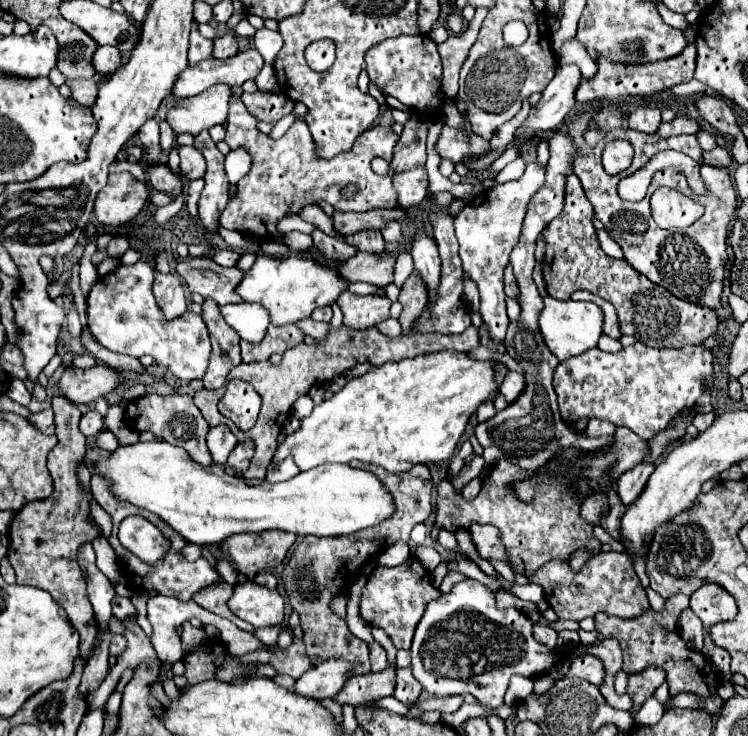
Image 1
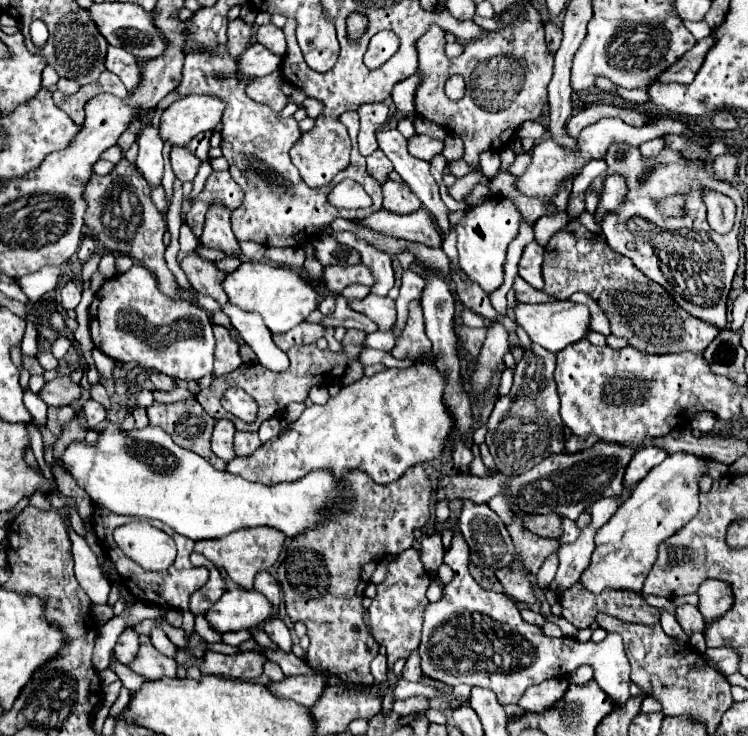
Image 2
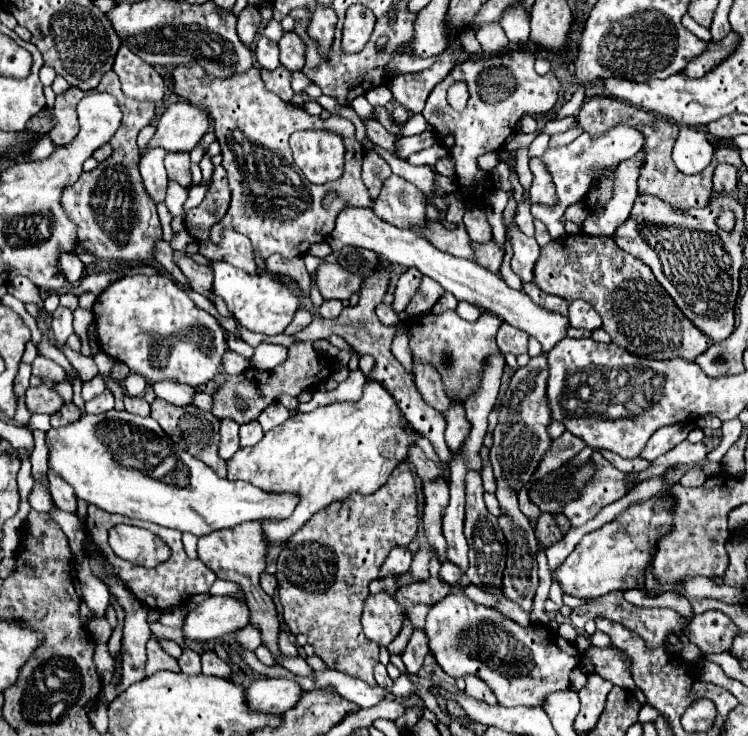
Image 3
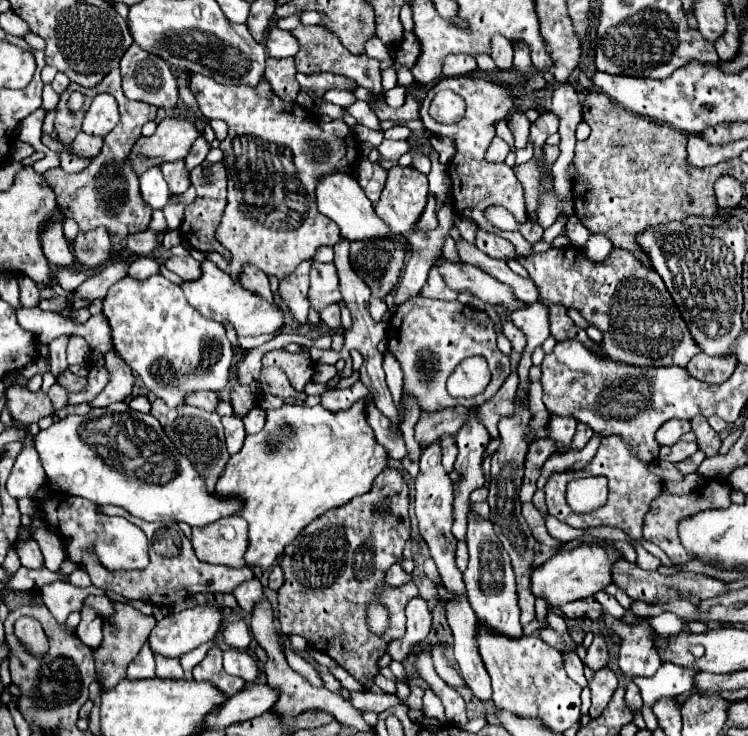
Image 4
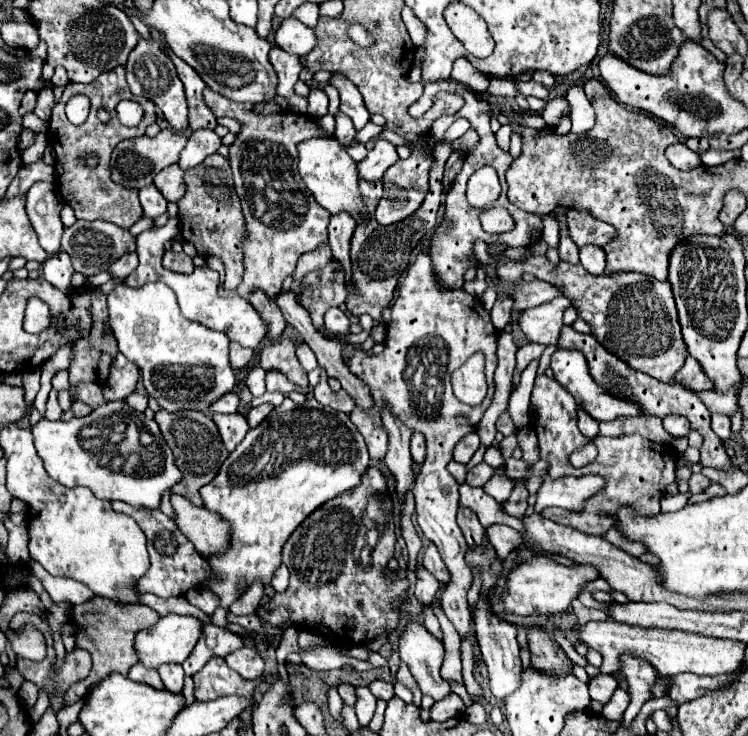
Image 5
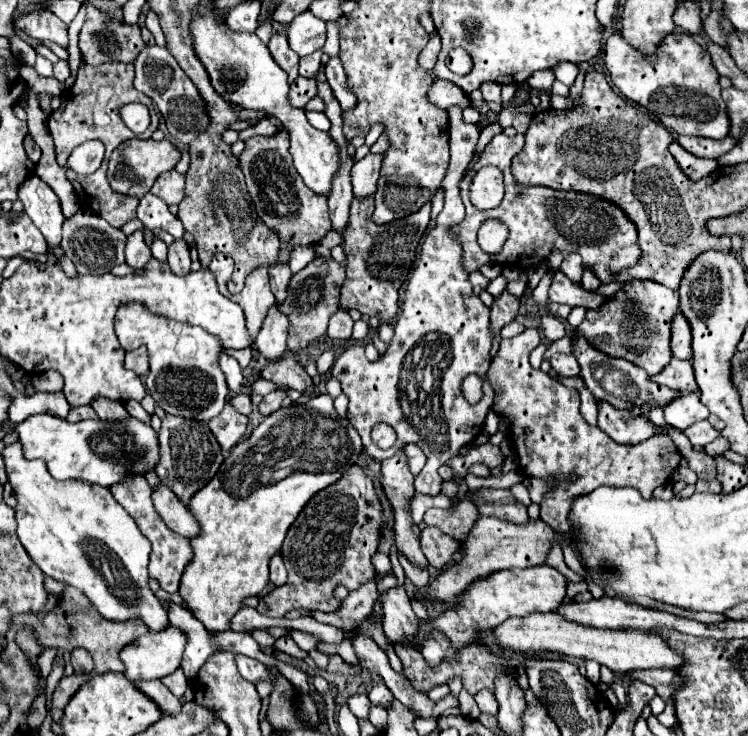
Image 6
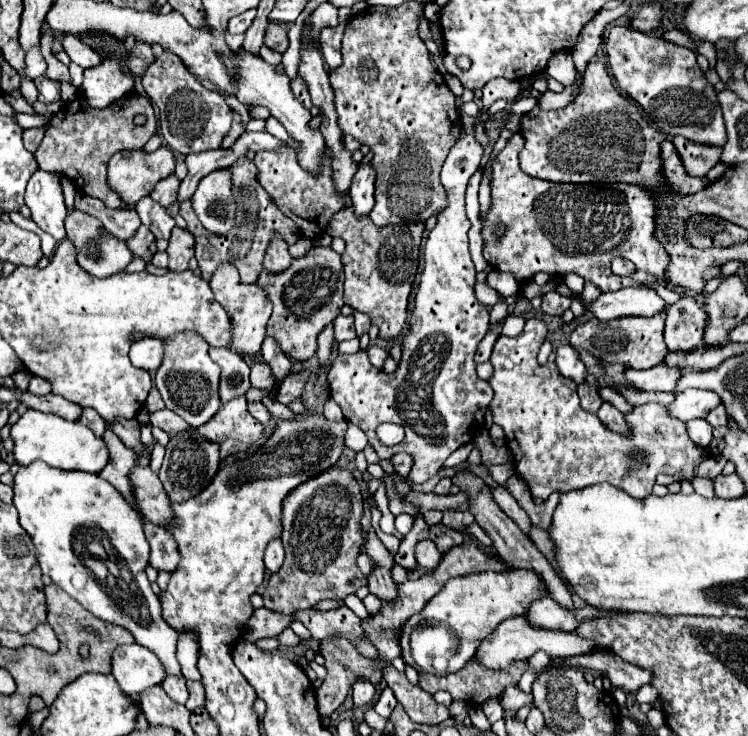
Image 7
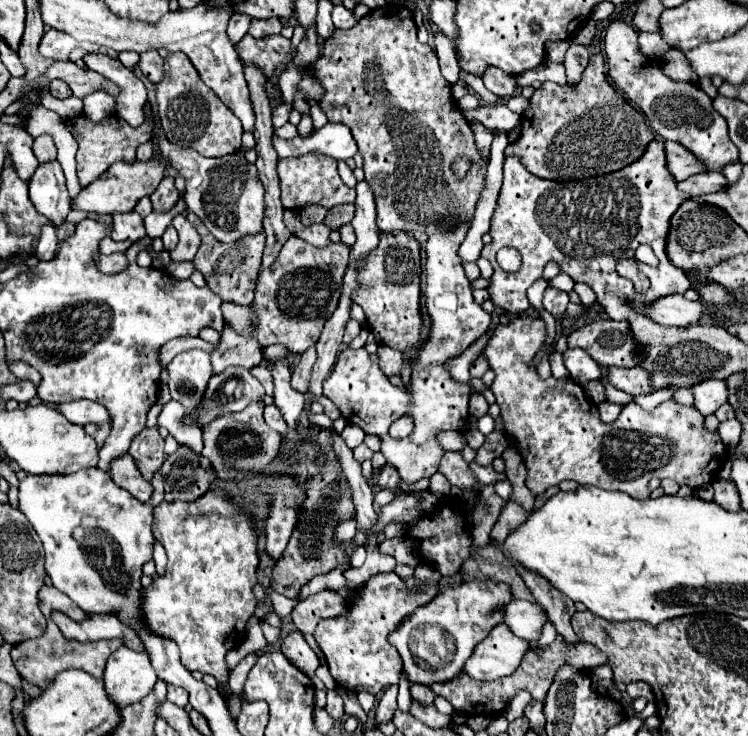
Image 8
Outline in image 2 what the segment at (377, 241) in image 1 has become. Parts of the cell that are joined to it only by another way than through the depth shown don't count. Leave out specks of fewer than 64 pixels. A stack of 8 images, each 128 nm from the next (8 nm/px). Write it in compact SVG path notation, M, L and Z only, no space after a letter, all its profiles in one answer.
M336 232L336 240L340 244L346 244L354 250L358 250L362 262L374 272L376 284L372 286L372 292L378 296L386 296L388 290L394 286L394 270L392 270L392 256L380 248L372 248L366 240L360 240L354 232Z

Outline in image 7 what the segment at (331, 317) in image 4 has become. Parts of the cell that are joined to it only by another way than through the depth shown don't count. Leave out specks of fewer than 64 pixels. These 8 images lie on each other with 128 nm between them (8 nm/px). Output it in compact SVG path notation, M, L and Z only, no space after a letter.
M336 316L336 320L332 322L334 324L334 340L336 342L342 342L342 340L350 340L356 336L356 330L354 330L354 318L352 316Z

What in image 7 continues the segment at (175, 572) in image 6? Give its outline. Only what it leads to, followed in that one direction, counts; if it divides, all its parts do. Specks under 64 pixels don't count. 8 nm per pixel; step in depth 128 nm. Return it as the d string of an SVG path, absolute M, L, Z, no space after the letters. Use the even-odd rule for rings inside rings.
M110 428L105 430L103 438L108 442L106 446L110 448L110 462L100 472L100 478L108 480L128 500L128 504L134 510L138 510L134 492L132 492L132 484L130 484L130 472L134 466L138 466L138 452L134 452L132 448L126 448L122 444L122 440ZM142 520L144 524L144 534L146 534L146 540L150 542L150 566L156 568L156 570L164 570L168 574L172 574L180 562L180 552L176 548L176 540L174 536L162 528L162 526L156 526L148 520Z

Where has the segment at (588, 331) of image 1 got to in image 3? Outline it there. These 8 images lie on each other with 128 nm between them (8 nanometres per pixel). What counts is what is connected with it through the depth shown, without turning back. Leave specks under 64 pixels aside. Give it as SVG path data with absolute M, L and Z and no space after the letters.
M346 208L346 210L342 210L338 214L336 228L332 230L330 236L332 236L332 240L328 240L328 244L332 246L334 251L326 258L320 259L308 253L303 256L309 273L315 272L322 262L337 263L338 252L342 250L344 244L360 246L360 248L376 252L378 256L382 256L390 264L402 264L408 268L418 268L422 274L430 276L438 284L442 284L442 288L452 292L458 300L466 300L474 306L480 306L486 312L496 314L498 318L502 318L510 326L516 326L516 328L528 332L530 336L534 336L542 344L544 352L550 352L558 344L560 338L566 338L566 330L570 326L570 320L566 316L560 316L558 312L548 312L546 308L540 308L524 292L512 290L500 276L486 272L486 268L474 264L472 260L448 256L448 254L440 252L438 248L434 248L428 240L416 236L412 230L402 230L402 228L396 228L396 226L380 220L370 208Z

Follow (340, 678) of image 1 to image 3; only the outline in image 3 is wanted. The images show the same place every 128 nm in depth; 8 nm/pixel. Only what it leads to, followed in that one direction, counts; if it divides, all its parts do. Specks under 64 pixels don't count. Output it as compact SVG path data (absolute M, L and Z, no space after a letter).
M258 678L246 690L246 700L250 708L260 712L282 714L298 704L302 692L302 686L288 678Z

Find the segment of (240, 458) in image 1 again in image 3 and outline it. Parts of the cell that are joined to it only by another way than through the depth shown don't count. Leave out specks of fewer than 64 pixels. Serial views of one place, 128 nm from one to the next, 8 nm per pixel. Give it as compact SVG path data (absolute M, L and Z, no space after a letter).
M250 422L250 424L242 424L240 426L240 446L246 448L246 446L254 446L258 444L258 440L264 436L262 428L258 422Z

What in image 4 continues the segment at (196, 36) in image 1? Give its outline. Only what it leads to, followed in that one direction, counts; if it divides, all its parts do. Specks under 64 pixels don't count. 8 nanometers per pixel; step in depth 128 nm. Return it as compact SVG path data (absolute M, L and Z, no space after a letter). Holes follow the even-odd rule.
M192 74L190 90L206 118L220 118L228 124L228 136L220 142L228 172L228 206L216 228L216 238L232 258L224 260L216 252L206 254L206 258L234 280L240 278L244 264L254 264L280 280L302 260L310 260L320 246L334 246L340 240L340 232L334 220L318 212L316 184L322 176L340 172L344 164L350 164L350 176L354 176L360 144L352 128L344 120L322 122L316 112L296 102L280 100L266 78L256 88L248 88L224 86L208 76ZM308 138L330 142L332 156L326 156L324 164L310 158Z

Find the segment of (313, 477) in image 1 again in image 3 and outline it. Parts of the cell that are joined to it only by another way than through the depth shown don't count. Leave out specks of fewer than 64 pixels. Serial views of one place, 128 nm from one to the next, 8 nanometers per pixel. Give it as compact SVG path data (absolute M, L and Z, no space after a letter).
M110 410L108 414L92 416L86 414L78 422L72 422L62 428L52 428L46 434L46 444L50 450L48 464L60 474L76 492L78 498L96 504L98 508L114 514L122 514L128 518L148 520L166 528L174 528L180 532L190 532L194 536L206 536L216 530L234 528L248 520L284 520L288 518L296 504L300 502L296 494L272 494L264 492L248 482L230 482L228 478L220 478L212 468L204 462L196 460L192 454L184 452L180 444L176 444L150 416L136 416L126 410Z

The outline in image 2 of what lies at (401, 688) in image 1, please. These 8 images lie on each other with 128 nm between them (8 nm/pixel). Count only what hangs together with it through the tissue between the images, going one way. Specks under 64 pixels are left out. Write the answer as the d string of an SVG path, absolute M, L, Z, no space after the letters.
M412 652L412 654L410 654L410 658L406 660L406 666L404 666L400 678L410 680L410 682L420 682L420 680L422 680L422 670L420 670L420 656L418 656L418 652Z

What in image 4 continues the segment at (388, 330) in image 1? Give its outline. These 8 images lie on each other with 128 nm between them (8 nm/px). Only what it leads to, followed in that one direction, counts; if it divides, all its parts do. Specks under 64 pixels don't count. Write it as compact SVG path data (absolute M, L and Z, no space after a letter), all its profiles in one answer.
M282 328L279 330L275 331L272 334L267 334L267 335L260 335L260 336L255 336L255 337L238 337L238 342L240 348L243 350L248 350L254 347L258 347L271 339L273 339L276 335L280 334L282 332Z

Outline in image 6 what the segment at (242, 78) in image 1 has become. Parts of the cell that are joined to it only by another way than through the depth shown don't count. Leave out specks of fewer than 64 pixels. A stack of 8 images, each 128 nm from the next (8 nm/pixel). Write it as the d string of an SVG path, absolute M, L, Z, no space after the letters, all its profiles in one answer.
M310 10L302 12L288 24L288 44L298 56L308 56L320 50L326 42L326 22L316 18Z

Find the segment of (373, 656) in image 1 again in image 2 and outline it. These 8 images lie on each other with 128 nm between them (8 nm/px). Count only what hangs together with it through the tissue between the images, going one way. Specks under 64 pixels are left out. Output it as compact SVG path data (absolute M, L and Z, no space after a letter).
M378 654L378 656L372 660L372 676L374 676L374 680L376 680L378 684L386 682L386 670L388 670L388 666L386 666L386 656L384 656L384 654Z

